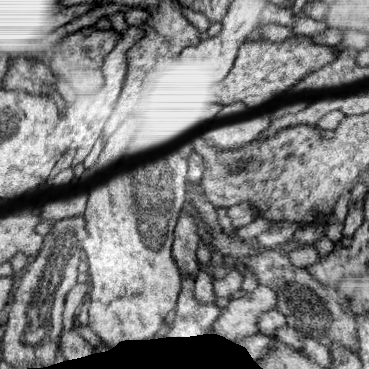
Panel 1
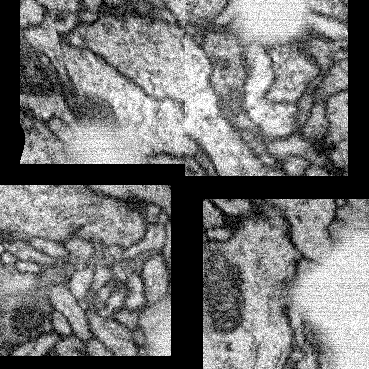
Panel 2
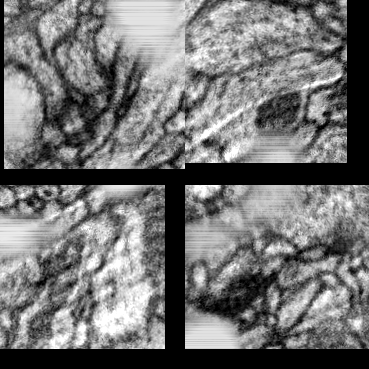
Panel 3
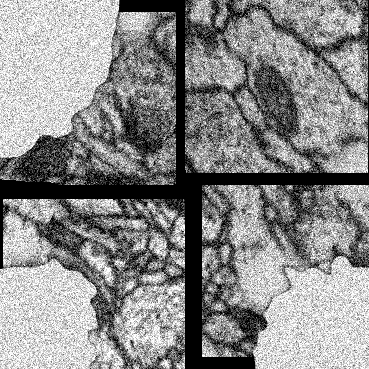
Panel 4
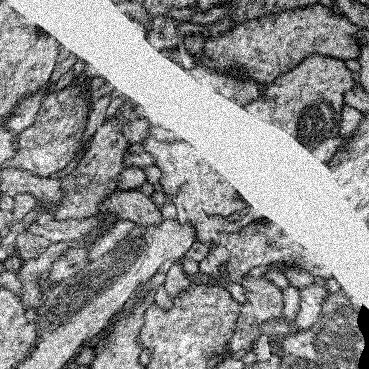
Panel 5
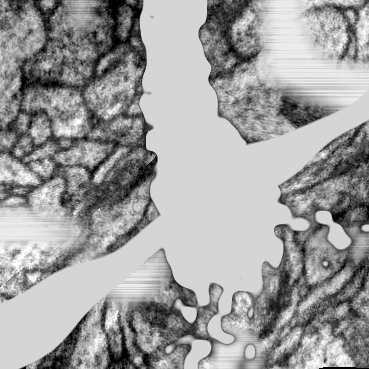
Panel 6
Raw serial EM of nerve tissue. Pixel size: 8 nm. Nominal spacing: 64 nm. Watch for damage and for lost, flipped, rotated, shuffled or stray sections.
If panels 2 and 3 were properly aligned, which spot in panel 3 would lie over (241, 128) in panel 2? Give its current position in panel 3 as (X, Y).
(122, 112)

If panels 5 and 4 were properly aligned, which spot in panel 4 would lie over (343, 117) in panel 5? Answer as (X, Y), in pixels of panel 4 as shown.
(253, 100)

